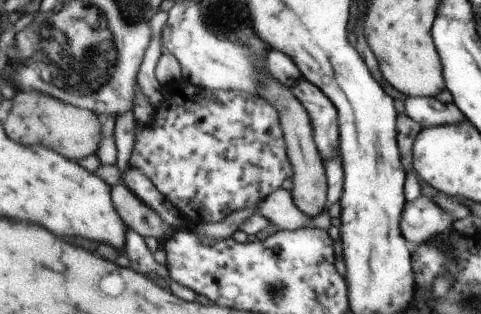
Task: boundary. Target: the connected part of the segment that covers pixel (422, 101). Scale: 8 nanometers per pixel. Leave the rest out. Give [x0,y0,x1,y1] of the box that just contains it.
[404,97,464,128]

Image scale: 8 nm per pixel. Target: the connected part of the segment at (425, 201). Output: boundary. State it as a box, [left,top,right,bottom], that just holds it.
[399,194,453,246]

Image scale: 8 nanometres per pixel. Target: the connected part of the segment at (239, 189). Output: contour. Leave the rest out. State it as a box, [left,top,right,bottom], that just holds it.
[129,78,294,222]

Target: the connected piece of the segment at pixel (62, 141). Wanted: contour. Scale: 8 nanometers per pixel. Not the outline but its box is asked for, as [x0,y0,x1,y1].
[5,91,102,160]

